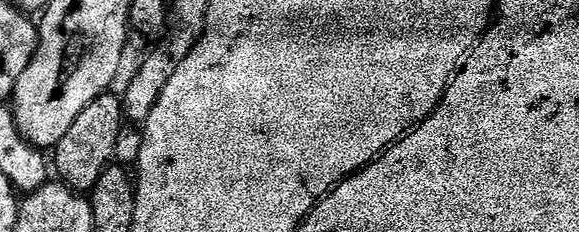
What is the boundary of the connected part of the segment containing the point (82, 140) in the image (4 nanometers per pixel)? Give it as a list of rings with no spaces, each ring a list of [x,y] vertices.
[[[108,92],[93,100],[93,104],[73,120],[73,128],[69,128],[66,136],[54,147],[55,170],[60,174],[56,175],[76,192],[91,192],[112,165],[115,150],[121,144],[119,133],[123,126],[123,99],[118,93]]]

